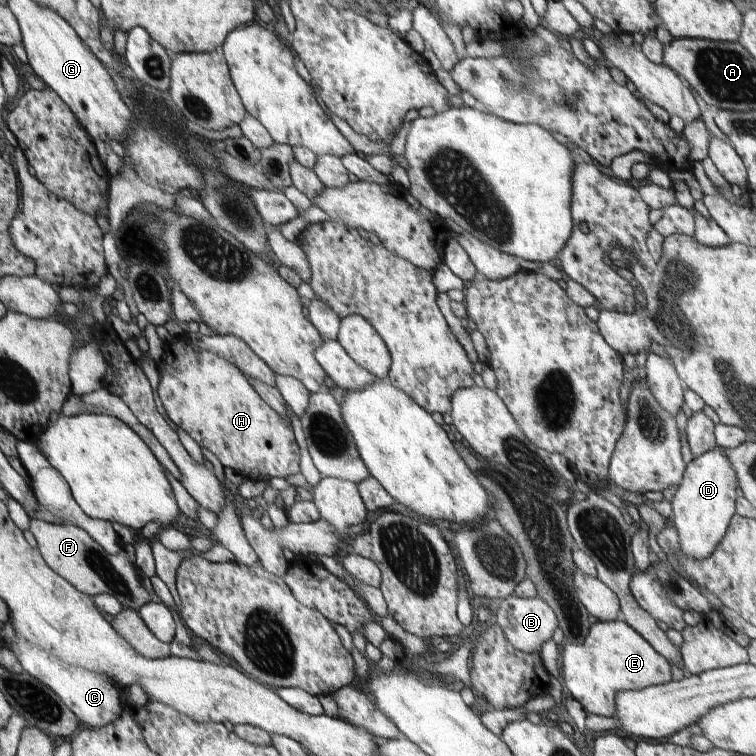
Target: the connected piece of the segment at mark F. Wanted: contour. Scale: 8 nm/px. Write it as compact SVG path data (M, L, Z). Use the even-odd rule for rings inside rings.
M30 518L30 532L34 534L34 538L37 540L37 547L39 548L41 555L45 557L46 564L50 565L57 573L61 574L70 584L74 585L74 588L86 593L88 596L95 597L106 593L116 597L116 600L120 602L124 609L132 609L138 611L139 608L145 606L148 600L154 598L148 598L148 592L146 588L140 584L138 580L138 572L136 572L136 578L134 578L134 549L124 547L120 552L110 554L105 548L102 548L98 541L95 541L93 537L86 532L85 529L76 525L68 524L54 524L39 519Z

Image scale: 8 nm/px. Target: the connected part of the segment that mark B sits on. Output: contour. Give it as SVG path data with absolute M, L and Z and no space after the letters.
M514 594L508 599L502 599L496 616L498 626L505 628L510 633L510 640L515 642L514 646L525 653L538 652L542 649L542 644L552 638L554 630L559 627L557 613L545 600L536 596L534 598L520 598Z

